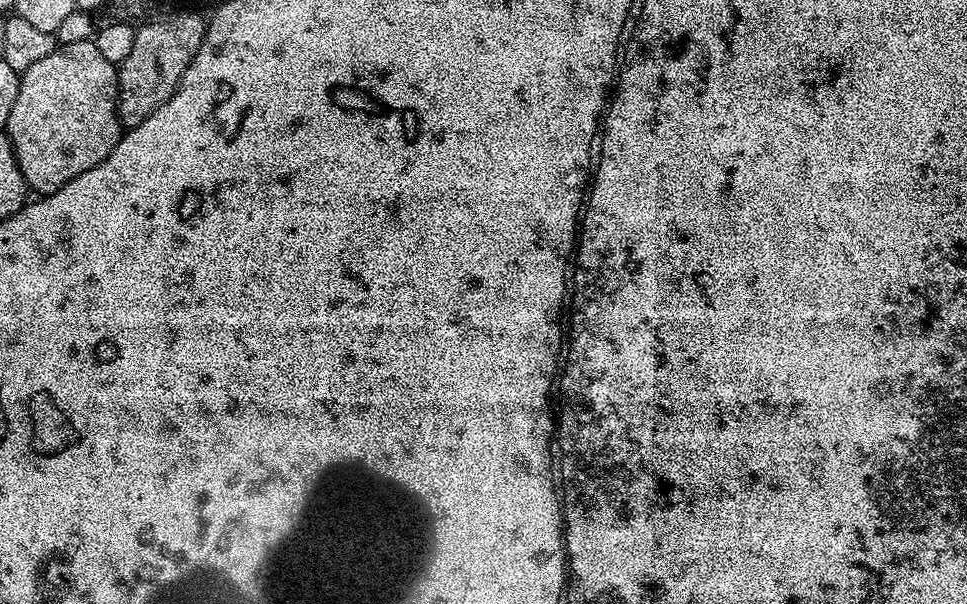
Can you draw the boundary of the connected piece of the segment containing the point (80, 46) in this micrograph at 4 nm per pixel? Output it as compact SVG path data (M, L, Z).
M92 40L73 44L60 44L46 58L41 58L22 73L18 86L18 98L14 98L14 110L6 135L12 143L18 166L24 175L24 182L33 193L49 196L54 190L62 190L66 182L94 170L114 150L120 141L122 125L116 113L116 99L120 93L120 78L117 65L106 62L98 46Z

